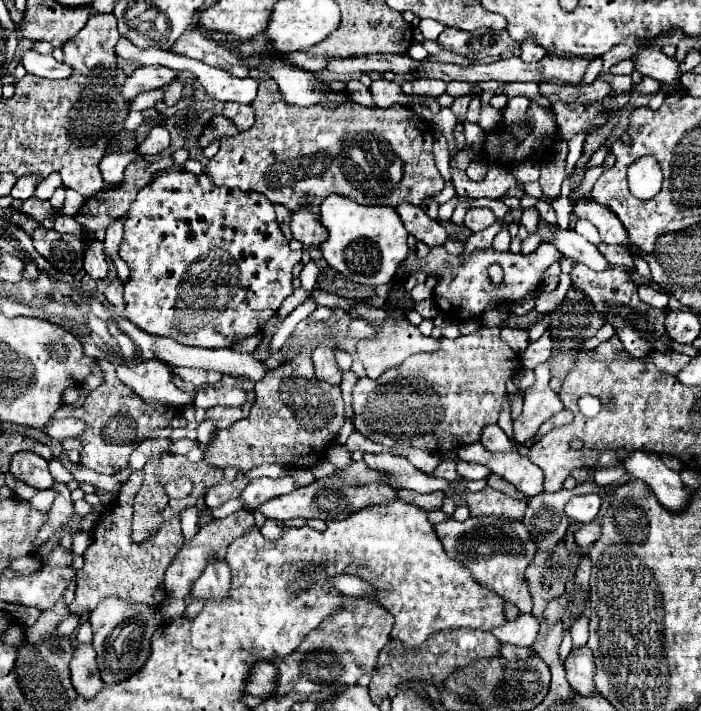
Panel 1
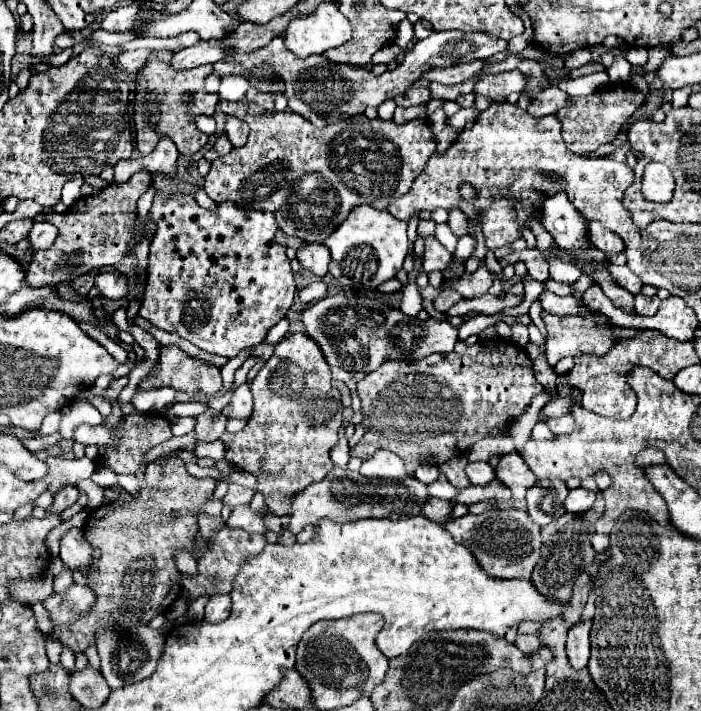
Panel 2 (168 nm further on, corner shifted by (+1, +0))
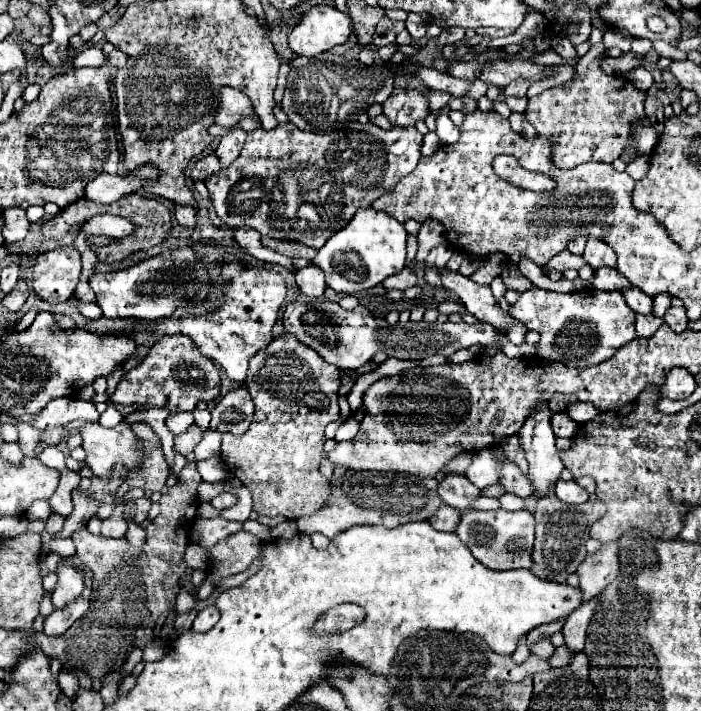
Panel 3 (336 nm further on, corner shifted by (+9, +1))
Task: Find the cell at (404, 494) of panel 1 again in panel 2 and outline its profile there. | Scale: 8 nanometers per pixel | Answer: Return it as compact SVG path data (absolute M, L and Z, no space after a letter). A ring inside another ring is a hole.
M428 498L422 506L422 514L438 524L448 522L450 520L450 512L452 512L452 502L450 500L442 500L442 498Z

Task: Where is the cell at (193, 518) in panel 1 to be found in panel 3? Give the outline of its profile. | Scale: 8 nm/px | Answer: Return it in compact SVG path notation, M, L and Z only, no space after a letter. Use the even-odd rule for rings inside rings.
M182 589L180 595L178 595L178 599L176 599L176 607L174 607L174 611L180 615L180 613L190 611L194 605L196 605L196 599L194 599L186 589Z

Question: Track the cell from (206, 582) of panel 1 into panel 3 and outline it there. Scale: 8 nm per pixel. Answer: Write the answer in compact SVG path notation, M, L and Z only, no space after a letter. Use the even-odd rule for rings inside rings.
M208 605L208 607L204 607L202 611L198 611L198 615L196 615L196 619L194 619L194 631L196 633L204 633L204 631L210 631L216 623L218 623L218 617L220 617L220 613L218 613L218 609L214 607L214 605Z

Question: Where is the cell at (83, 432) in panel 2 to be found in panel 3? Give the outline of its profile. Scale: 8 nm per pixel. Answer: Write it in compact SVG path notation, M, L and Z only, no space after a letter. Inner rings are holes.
M122 421L112 429L102 427L100 423L86 423L80 433L84 437L82 447L88 453L88 467L94 473L106 475L114 463L122 463L132 473L138 473L142 467L146 449L128 423Z

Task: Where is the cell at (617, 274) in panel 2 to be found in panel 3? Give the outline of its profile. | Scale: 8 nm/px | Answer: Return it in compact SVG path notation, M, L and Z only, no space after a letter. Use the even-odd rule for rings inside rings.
M630 287L626 291L622 291L626 301L628 301L628 307L638 313L638 315L652 315L654 311L654 305L652 305L652 299L646 295L646 293L640 293L640 289L636 287Z

